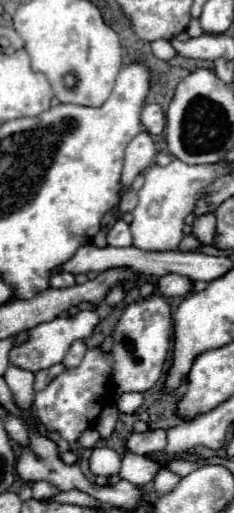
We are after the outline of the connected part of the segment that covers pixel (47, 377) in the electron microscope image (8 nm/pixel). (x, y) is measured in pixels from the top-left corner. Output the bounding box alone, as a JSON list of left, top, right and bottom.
[34,363,64,391]

